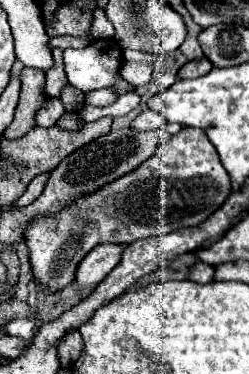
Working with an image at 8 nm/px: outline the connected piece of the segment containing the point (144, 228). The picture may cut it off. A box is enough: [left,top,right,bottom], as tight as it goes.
[24,126,230,292]

